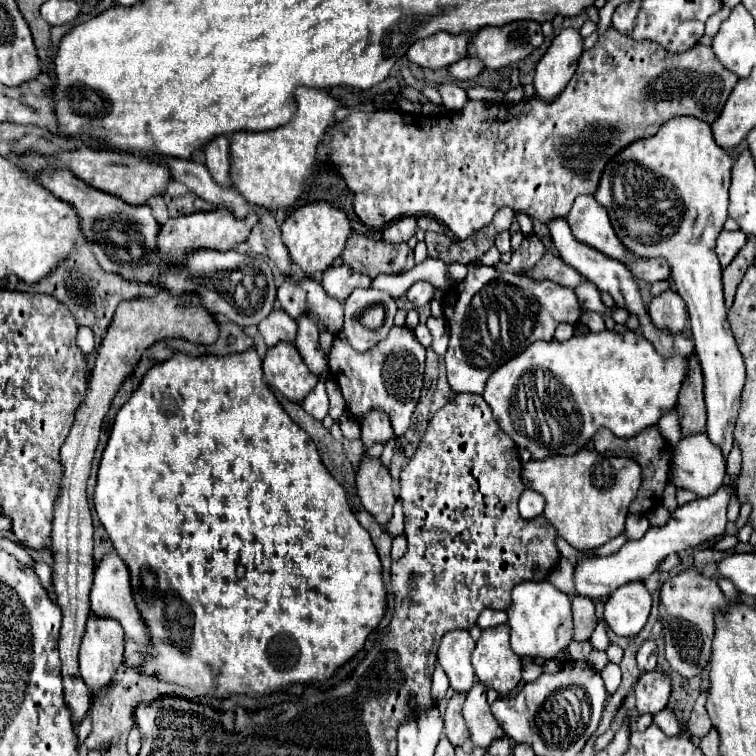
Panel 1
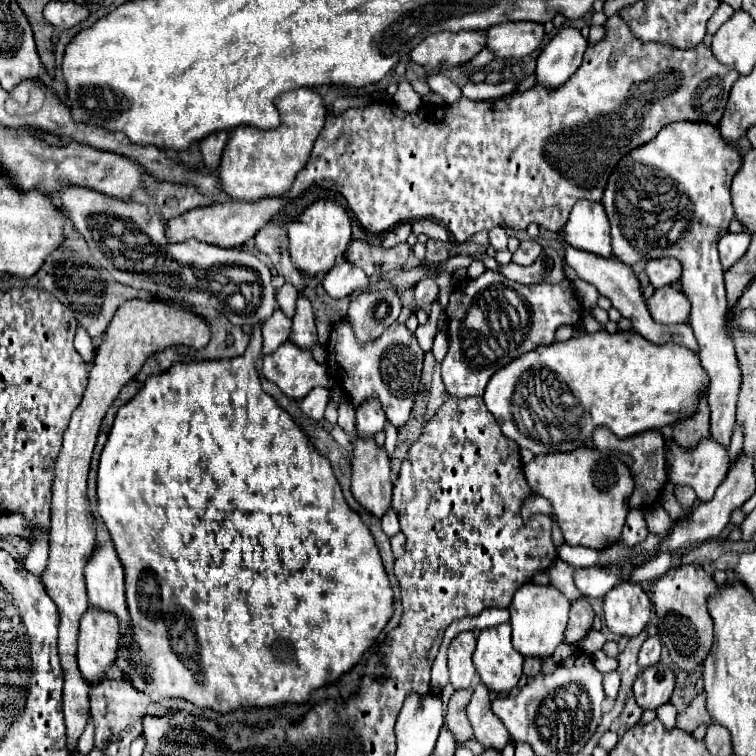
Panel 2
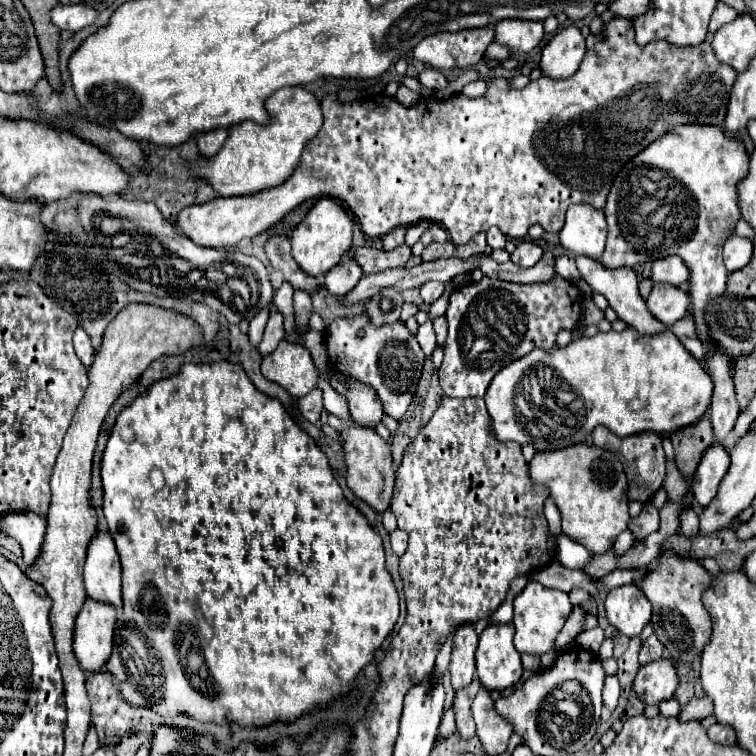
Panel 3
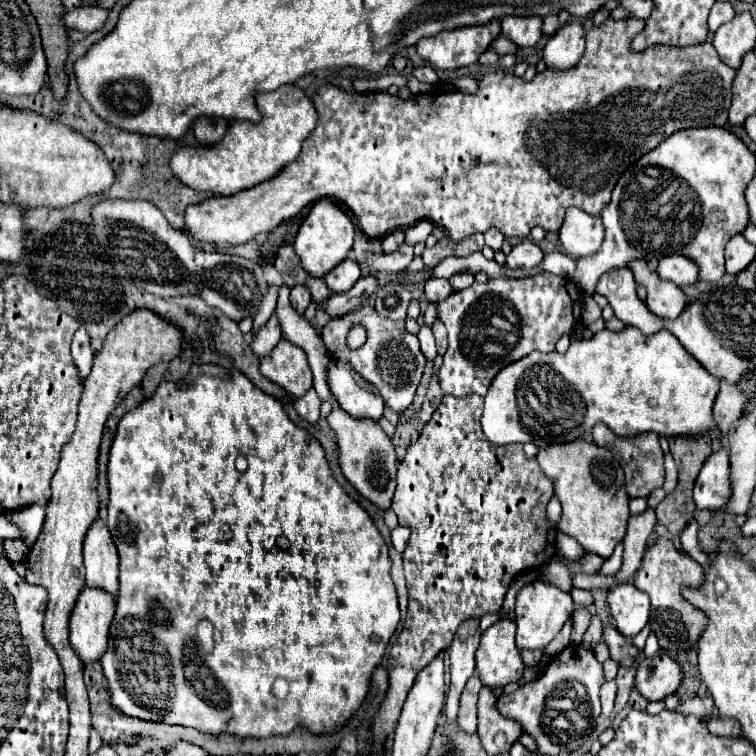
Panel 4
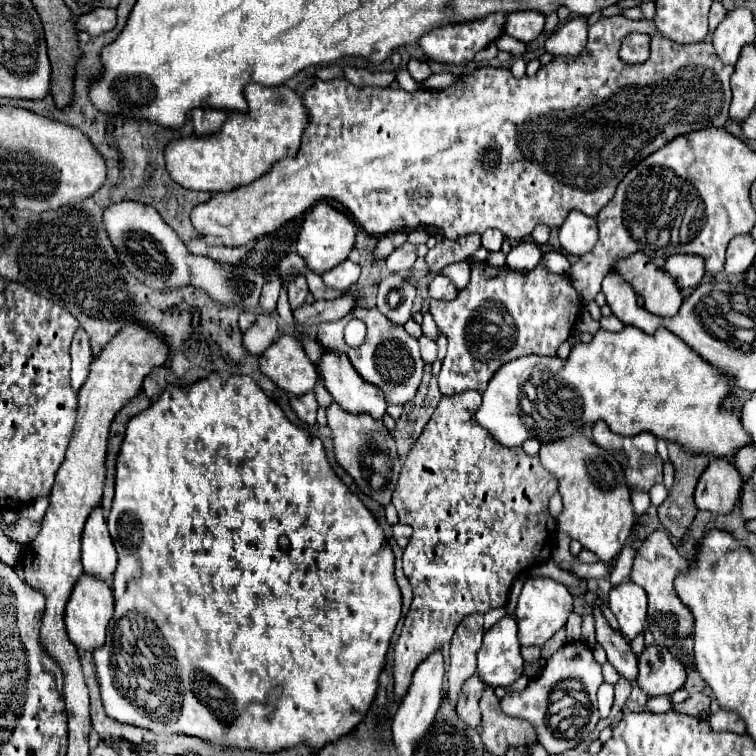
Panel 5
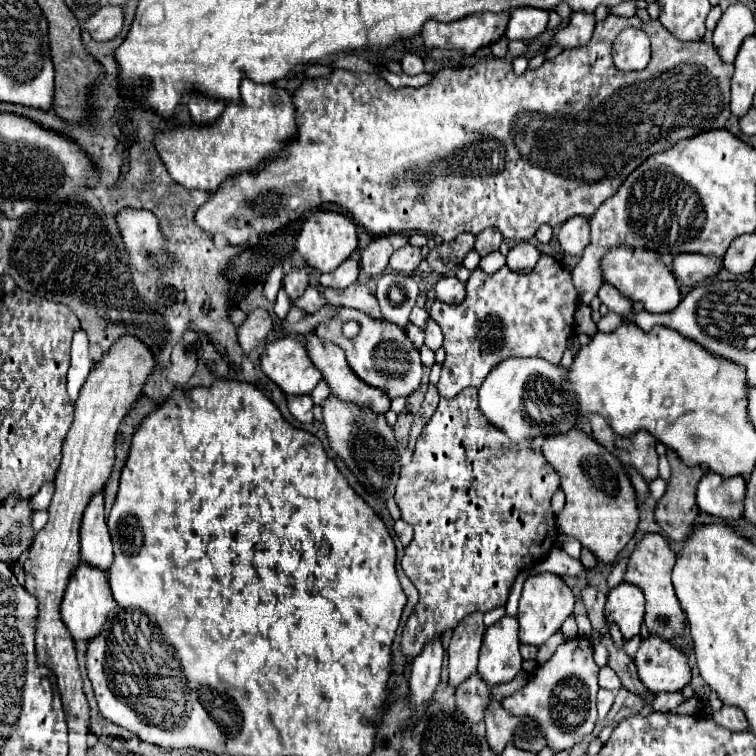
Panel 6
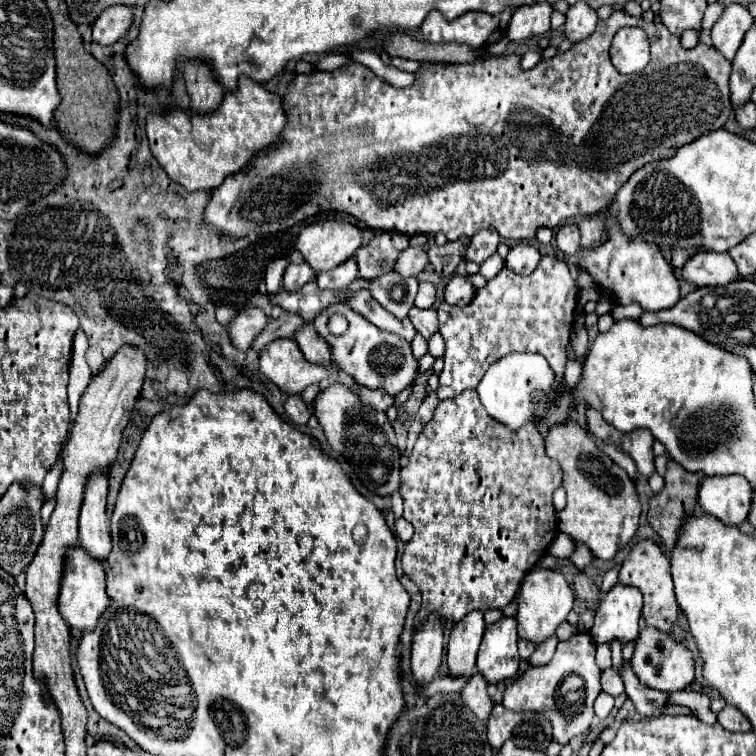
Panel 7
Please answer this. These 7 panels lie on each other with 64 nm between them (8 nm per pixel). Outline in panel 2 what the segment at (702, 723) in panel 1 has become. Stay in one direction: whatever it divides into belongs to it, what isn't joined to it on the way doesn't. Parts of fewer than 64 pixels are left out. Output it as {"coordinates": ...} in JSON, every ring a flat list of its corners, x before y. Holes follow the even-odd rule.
{"coordinates":[[698,694,688,704,688,708,682,714,678,714,678,718,676,718,676,726,684,728,684,730,690,730,690,732,698,724,710,724,710,722,712,722,712,718,710,718,710,714,706,710,706,698,702,698,702,694]]}

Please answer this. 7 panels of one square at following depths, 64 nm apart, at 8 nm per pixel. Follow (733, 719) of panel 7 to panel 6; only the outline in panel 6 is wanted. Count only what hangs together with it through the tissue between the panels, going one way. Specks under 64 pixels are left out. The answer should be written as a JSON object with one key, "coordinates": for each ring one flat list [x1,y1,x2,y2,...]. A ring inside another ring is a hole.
{"coordinates":[[722,706,718,712,714,712,714,722,732,732,748,730,748,720,744,712,740,712,740,708,734,708,734,706]]}

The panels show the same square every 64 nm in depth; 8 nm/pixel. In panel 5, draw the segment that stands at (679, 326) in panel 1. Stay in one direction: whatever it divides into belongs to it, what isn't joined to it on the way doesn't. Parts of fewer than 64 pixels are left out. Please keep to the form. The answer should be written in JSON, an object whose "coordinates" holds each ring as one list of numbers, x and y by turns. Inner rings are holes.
{"coordinates":[[644,252,620,258,614,270,644,298,644,308,656,316,674,316,682,304,682,294,668,272,658,268]]}

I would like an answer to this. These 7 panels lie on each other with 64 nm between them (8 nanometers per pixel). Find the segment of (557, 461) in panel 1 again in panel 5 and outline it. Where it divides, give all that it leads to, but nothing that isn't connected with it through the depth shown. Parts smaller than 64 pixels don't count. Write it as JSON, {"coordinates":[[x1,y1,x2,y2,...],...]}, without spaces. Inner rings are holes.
{"coordinates":[[582,432,542,444,540,460,560,484,558,490,564,500,564,510,558,516,558,530,580,540,580,544,594,552,602,562,614,560,630,538,636,520,630,500,632,490,626,484,618,460]]}

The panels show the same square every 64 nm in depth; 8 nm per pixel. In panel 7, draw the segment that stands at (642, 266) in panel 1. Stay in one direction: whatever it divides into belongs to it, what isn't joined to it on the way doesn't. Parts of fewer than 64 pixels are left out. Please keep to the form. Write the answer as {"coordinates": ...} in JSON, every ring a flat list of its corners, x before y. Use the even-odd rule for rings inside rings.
{"coordinates":[[700,250,688,260,682,276,694,286,726,286,738,280,738,268,728,252]]}

